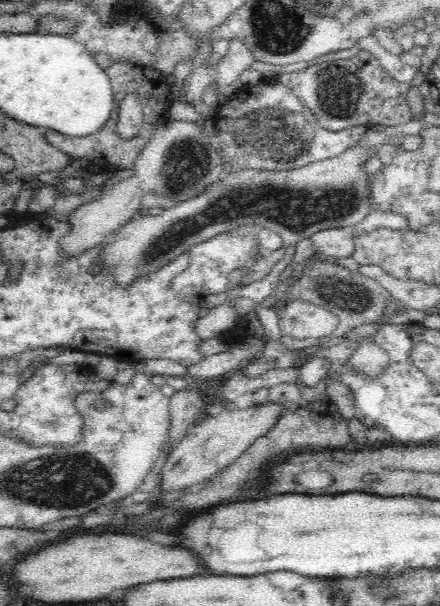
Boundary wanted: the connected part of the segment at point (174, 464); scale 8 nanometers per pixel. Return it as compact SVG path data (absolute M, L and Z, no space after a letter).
M270 401L239 409L228 404L216 416L203 416L190 427L187 435L168 452L168 460L161 468L159 485L163 492L174 492L190 488L198 482L207 482L214 475L228 467L242 456L246 449L261 436L264 436L277 423L284 407Z

